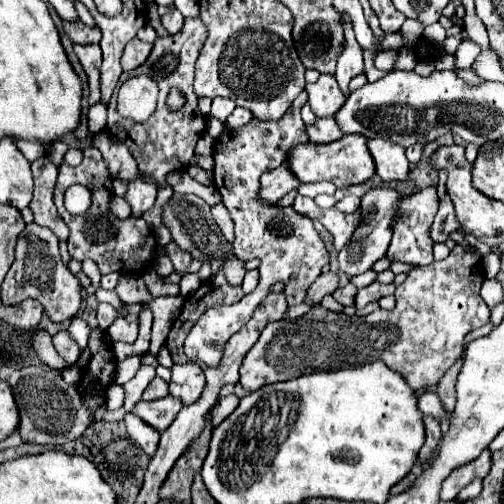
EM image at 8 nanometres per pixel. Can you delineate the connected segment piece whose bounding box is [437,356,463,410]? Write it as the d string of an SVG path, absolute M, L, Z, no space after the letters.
M463 356L453 364L453 368L449 368L449 372L437 384L437 396L439 396L439 400L443 400L443 408L447 408L447 410L451 410L455 404L455 380L461 370L461 364L463 364Z

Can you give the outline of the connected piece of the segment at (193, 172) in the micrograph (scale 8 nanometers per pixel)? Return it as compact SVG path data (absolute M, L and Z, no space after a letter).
M199 165L190 166L188 174L191 178L203 185L209 185L213 182L213 177L210 172L203 170Z

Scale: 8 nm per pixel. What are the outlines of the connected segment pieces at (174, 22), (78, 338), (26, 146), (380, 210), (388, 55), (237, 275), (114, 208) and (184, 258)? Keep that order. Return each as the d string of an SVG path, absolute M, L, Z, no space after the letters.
M171 8L171 10L161 18L161 22L163 22L163 26L165 26L165 30L167 30L169 34L175 34L175 32L179 32L179 30L183 28L183 14L181 14L179 10Z
M81 316L73 318L73 320L71 320L71 326L69 326L69 332L71 332L71 336L75 338L75 342L77 342L81 348L87 348L87 338L89 338L89 334L91 334L91 328L89 328L89 324L87 324L85 318L81 318Z
M17 140L15 142L17 148L21 150L21 154L31 162L31 160L37 160L39 156L45 154L45 148L39 144L39 142L29 142L29 140Z
M389 186L371 188L369 192L365 192L365 196L361 198L359 226L355 228L349 244L345 244L339 252L339 268L347 276L367 272L379 258L383 258L387 254L387 246L391 242L391 224L399 212L399 200L401 200L401 192L395 188L389 188Z
M393 49L380 52L375 58L375 67L387 73L392 72L394 64L398 58L398 54L399 52Z
M231 252L231 256L227 256L227 260L225 260L225 268L223 268L223 272L225 272L225 278L229 280L229 284L241 284L243 282L243 276L245 276L245 262L243 260L239 260L233 252Z
M115 196L113 202L111 202L111 212L113 212L117 218L129 218L129 216L131 216L131 206L127 204L125 198Z
M169 242L165 248L165 254L169 256L169 260L173 262L173 266L175 266L175 270L177 272L181 272L181 270L185 270L189 264L191 264L191 256L189 256L189 252L183 252L175 242Z

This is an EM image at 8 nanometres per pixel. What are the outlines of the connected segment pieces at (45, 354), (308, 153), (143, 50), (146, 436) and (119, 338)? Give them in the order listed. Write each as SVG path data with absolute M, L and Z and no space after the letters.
M37 332L35 336L33 336L33 348L37 350L37 354L39 354L39 358L43 360L43 364L47 364L49 368L53 368L53 370L65 370L65 368L69 368L71 364L67 364L57 352L55 352L55 346L53 346L53 342L51 342L51 336L49 334L45 334L45 332Z
M345 134L343 138L329 144L299 144L291 148L291 154L287 156L287 166L293 176L297 176L297 180L301 180L303 184L327 180L333 182L337 188L361 184L375 174L375 164L367 150L367 138L359 134Z
M139 38L129 40L129 44L125 46L125 52L123 52L123 56L121 56L121 66L123 66L123 70L125 70L125 72L131 72L131 70L135 70L137 66L141 66L141 64L147 60L147 56L151 54L151 48L153 48L153 44L145 44L145 42L141 42Z
M127 412L125 414L125 424L127 424L127 434L131 436L131 440L135 440L141 450L153 458L157 444L159 444L159 432L155 432L155 428L151 428L149 424L143 424L143 420L137 420L135 414Z
M119 316L113 326L107 330L107 334L111 336L113 342L135 342L137 340L137 324L129 324L125 322L123 316Z

